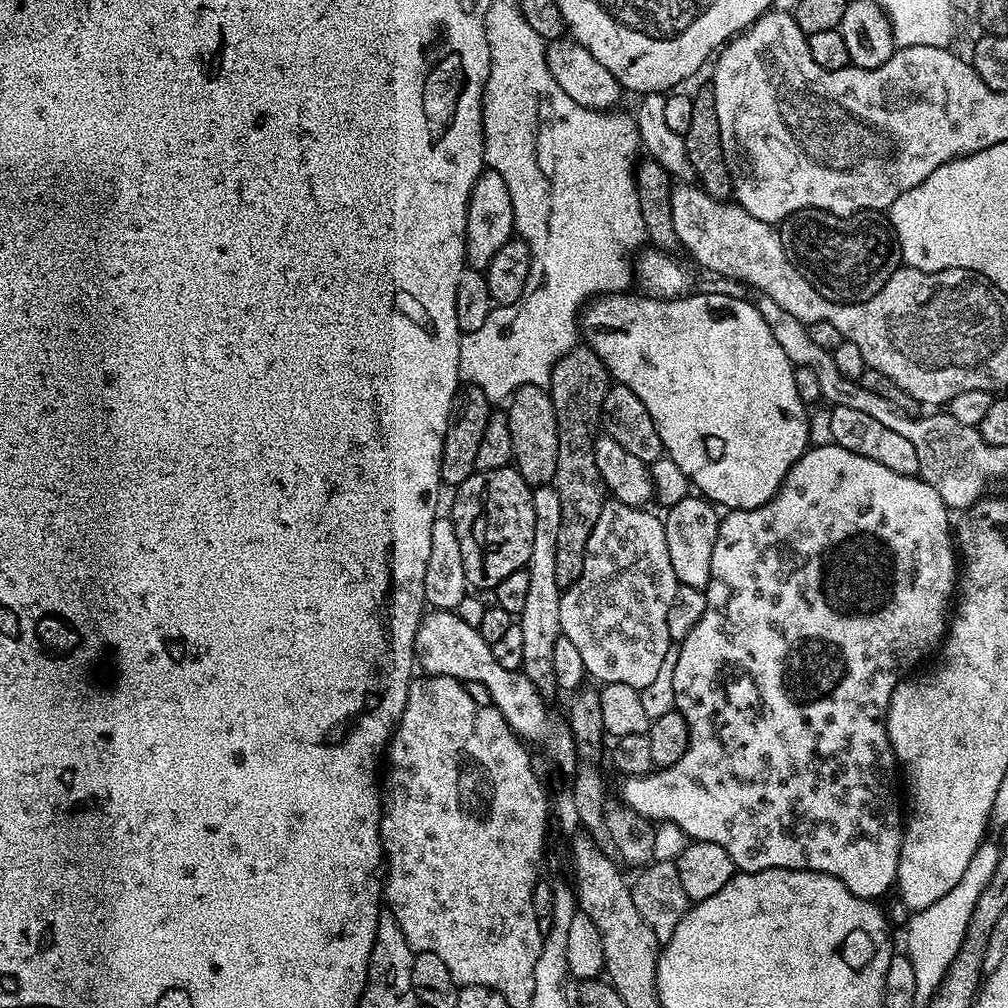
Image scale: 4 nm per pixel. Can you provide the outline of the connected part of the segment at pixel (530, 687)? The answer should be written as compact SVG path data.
M432 610L421 619L416 631L416 655L425 673L430 676L449 676L468 684L486 686L488 698L493 708L497 708L506 722L521 740L529 745L537 744L552 755L552 760L564 772L575 773L576 740L572 730L563 719L548 713L544 705L545 697L536 689L534 682L522 670L506 669L499 665L492 653L492 645L482 638L479 628L466 626L462 618L452 610Z

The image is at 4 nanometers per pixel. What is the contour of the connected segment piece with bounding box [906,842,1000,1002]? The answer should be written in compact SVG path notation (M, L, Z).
M991 842L981 844L974 858L970 858L970 866L966 866L966 874L962 874L958 886L954 886L950 894L938 898L934 906L926 906L921 912L911 913L912 921L908 924L906 955L914 966L914 982L918 982L917 1001L927 1002L935 996L937 986L942 982L950 962L954 962L966 938L966 930L970 926L974 906L978 906L978 898L982 890L986 890L988 880L998 866L999 857L1000 848L997 845L994 846Z

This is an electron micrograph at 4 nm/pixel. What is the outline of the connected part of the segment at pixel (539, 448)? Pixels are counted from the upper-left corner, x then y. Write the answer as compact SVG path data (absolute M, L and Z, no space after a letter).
M523 384L512 393L507 404L506 415L510 426L512 459L516 471L522 474L522 478L530 486L551 485L556 479L556 467L558 466L558 426L556 425L556 415L554 414L551 395L541 385Z

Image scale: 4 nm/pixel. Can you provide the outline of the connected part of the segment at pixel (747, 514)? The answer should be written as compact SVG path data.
M827 442L809 447L801 456L799 462L788 471L784 483L781 484L779 492L757 508L737 508L723 513L718 526L718 538L714 542L714 558L710 562L712 571L712 585L707 589L708 605L694 630L686 634L684 640L679 641L680 653L674 656L674 694L680 692L679 704L692 704L692 724L690 730L690 742L686 754L674 766L653 770L647 776L630 776L623 782L623 803L633 808L639 816L646 820L662 824L672 824L680 828L693 841L705 840L714 842L730 854L730 858L742 872L761 872L771 868L793 868L794 870L806 870L807 872L825 872L839 878L841 885L847 888L850 896L857 896L863 900L879 901L880 895L896 883L896 871L898 870L898 858L900 857L900 843L904 840L902 827L902 816L900 820L900 800L896 797L896 776L898 780L898 765L896 755L892 753L890 738L888 737L888 707L892 701L894 690L900 681L905 679L906 674L911 673L919 660L924 660L932 651L939 649L946 639L946 633L950 627L950 605L954 600L954 593L958 588L958 560L956 564L956 552L952 549L952 532L948 529L948 516L950 509L942 502L938 490L927 484L919 475L907 476L890 470L890 466L882 466L882 462L874 462L870 458L862 458L862 454L854 454L846 450L840 444Z

